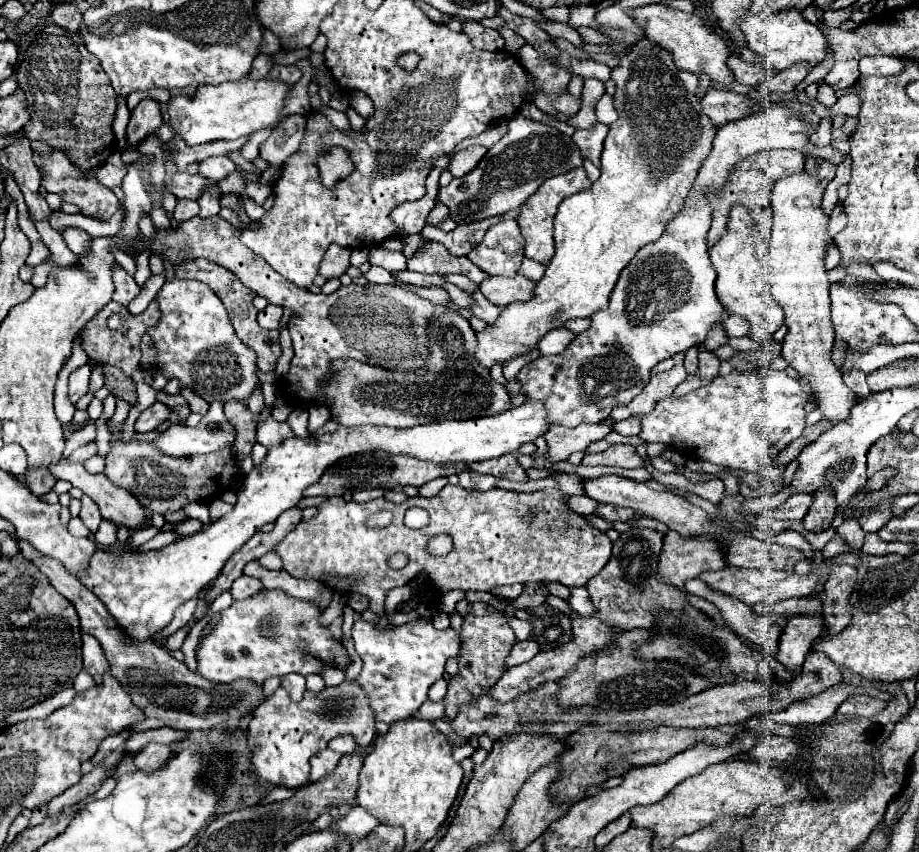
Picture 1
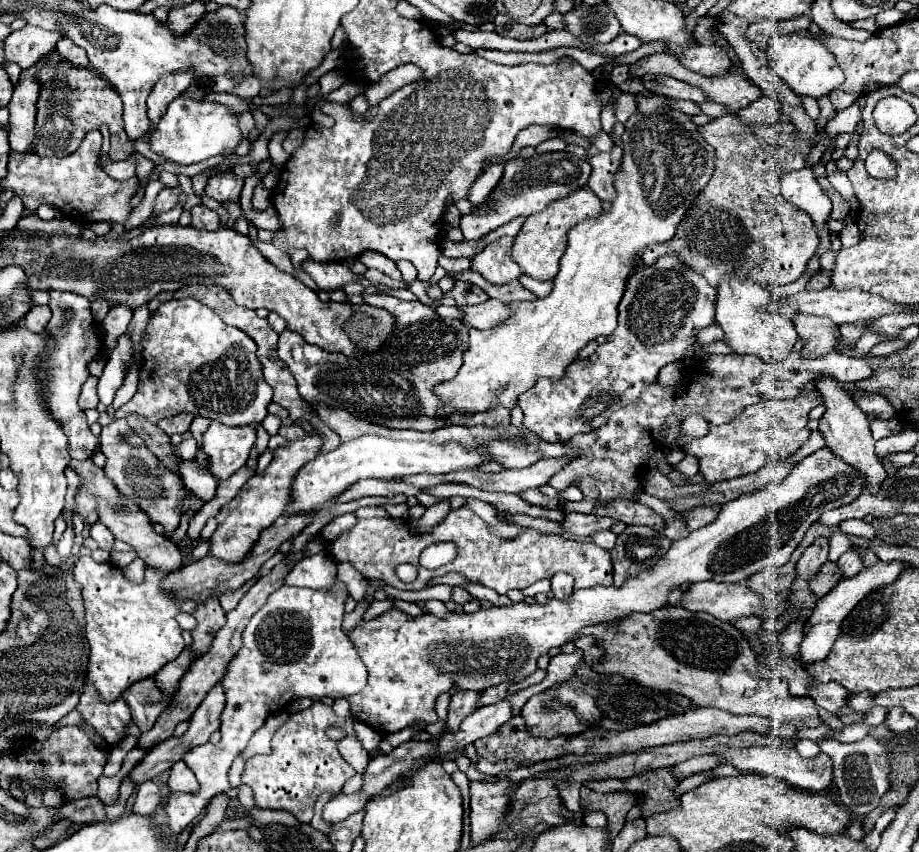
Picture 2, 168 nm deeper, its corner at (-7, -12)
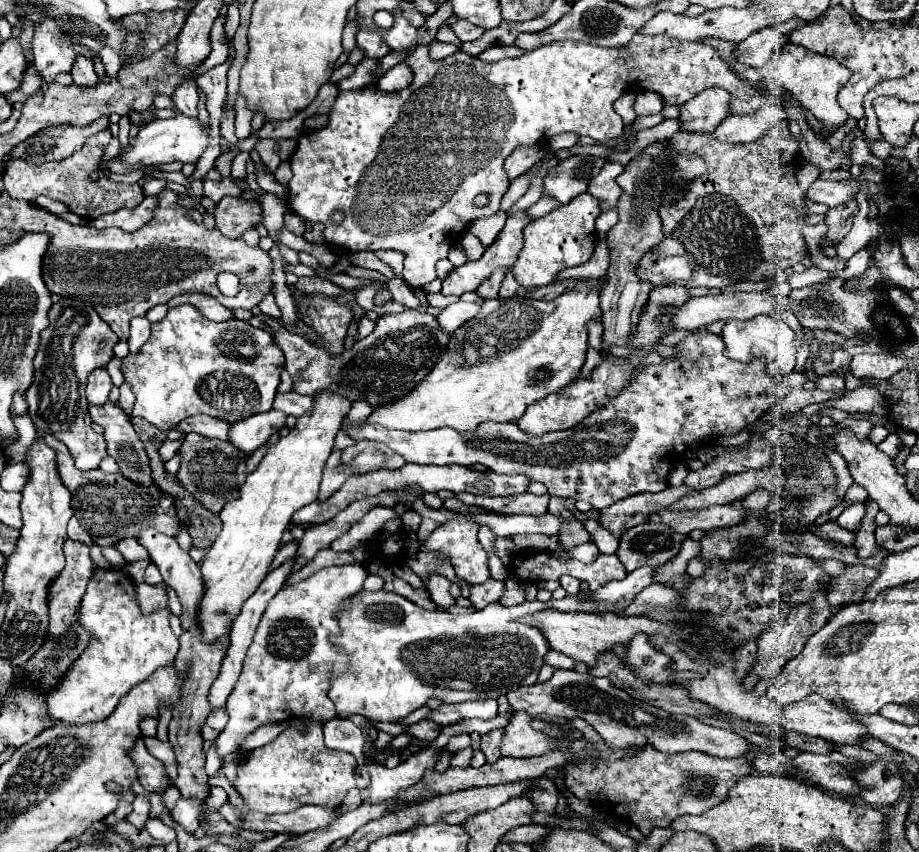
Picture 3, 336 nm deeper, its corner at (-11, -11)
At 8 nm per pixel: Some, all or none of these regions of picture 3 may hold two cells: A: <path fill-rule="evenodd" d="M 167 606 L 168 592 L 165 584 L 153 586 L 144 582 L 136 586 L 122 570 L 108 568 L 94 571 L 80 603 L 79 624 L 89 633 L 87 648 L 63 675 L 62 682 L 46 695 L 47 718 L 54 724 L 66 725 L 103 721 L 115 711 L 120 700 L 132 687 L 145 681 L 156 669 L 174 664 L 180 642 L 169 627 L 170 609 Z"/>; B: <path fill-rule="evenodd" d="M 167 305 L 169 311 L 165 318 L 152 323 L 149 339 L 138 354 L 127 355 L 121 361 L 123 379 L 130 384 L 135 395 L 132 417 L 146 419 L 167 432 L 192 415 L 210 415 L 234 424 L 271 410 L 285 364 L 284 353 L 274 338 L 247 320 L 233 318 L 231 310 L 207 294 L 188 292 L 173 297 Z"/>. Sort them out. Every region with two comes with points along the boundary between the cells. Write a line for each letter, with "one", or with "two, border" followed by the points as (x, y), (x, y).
A: two, border (136, 586), (135, 599), (138, 608), (144, 614), (158, 608), (166, 608)
B: two, border (169, 308), (187, 303), (192, 304), (203, 315), (213, 320), (222, 321), (232, 318)

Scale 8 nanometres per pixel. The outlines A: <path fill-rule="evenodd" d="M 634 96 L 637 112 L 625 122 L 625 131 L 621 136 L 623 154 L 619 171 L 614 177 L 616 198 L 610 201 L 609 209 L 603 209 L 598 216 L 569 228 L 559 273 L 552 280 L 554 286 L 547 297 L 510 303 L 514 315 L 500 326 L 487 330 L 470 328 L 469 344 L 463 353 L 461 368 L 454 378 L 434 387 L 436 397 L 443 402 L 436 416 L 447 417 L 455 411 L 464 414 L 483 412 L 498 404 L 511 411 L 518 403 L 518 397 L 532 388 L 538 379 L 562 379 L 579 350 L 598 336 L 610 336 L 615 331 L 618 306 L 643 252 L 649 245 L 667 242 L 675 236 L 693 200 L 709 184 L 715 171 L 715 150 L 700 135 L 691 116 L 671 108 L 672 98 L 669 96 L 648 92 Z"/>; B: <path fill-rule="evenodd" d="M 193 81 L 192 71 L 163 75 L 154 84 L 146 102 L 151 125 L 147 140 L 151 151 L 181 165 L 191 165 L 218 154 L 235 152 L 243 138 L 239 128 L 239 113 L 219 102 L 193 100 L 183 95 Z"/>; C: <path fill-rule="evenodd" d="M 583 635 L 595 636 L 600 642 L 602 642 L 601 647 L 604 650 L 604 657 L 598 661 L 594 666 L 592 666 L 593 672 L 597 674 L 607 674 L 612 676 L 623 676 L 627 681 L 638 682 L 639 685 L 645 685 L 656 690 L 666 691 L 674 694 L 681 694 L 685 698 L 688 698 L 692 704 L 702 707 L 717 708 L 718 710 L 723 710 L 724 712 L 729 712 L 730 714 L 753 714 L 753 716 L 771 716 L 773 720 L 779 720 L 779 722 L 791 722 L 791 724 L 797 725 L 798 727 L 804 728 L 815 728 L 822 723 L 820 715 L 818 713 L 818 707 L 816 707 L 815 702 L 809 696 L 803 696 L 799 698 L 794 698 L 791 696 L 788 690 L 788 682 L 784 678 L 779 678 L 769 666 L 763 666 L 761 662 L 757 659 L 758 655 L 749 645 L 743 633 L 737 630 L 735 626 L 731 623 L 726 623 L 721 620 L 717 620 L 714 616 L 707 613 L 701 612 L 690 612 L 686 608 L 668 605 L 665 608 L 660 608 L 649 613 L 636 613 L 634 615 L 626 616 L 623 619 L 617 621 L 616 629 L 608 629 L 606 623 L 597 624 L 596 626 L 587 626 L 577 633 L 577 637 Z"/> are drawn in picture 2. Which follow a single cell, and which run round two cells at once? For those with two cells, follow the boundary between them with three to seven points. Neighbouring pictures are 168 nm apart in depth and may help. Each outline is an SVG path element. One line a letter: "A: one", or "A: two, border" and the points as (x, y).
A: one
B: two, border (182, 95), (180, 94), (166, 108), (161, 118), (151, 127)
C: one

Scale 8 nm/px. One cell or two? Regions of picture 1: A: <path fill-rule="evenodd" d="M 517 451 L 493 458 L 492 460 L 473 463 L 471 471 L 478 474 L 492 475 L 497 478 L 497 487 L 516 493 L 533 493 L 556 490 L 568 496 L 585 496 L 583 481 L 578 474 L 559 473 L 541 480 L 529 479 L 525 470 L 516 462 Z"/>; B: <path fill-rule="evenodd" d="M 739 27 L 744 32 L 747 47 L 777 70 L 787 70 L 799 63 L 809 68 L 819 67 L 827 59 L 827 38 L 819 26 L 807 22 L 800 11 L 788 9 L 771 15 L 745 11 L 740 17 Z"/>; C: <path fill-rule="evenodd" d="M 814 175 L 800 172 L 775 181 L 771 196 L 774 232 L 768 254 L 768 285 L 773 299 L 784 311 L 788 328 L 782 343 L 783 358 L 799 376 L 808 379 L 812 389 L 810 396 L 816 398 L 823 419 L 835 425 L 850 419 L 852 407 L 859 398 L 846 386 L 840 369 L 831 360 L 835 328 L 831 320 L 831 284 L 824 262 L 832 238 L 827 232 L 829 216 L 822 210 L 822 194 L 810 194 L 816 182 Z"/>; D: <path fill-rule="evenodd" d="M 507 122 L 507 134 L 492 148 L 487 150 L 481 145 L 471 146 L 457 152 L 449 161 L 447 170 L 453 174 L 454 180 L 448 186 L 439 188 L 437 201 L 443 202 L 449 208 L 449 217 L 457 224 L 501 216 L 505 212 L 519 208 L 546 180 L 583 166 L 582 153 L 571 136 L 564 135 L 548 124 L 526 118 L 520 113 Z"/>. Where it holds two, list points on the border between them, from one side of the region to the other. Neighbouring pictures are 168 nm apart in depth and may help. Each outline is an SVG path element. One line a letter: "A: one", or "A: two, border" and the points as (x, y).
A: two, border (497, 479), (499, 477), (511, 481), (528, 479)
B: one
C: one
D: two, border (487, 150), (475, 168), (461, 178), (454, 178)

